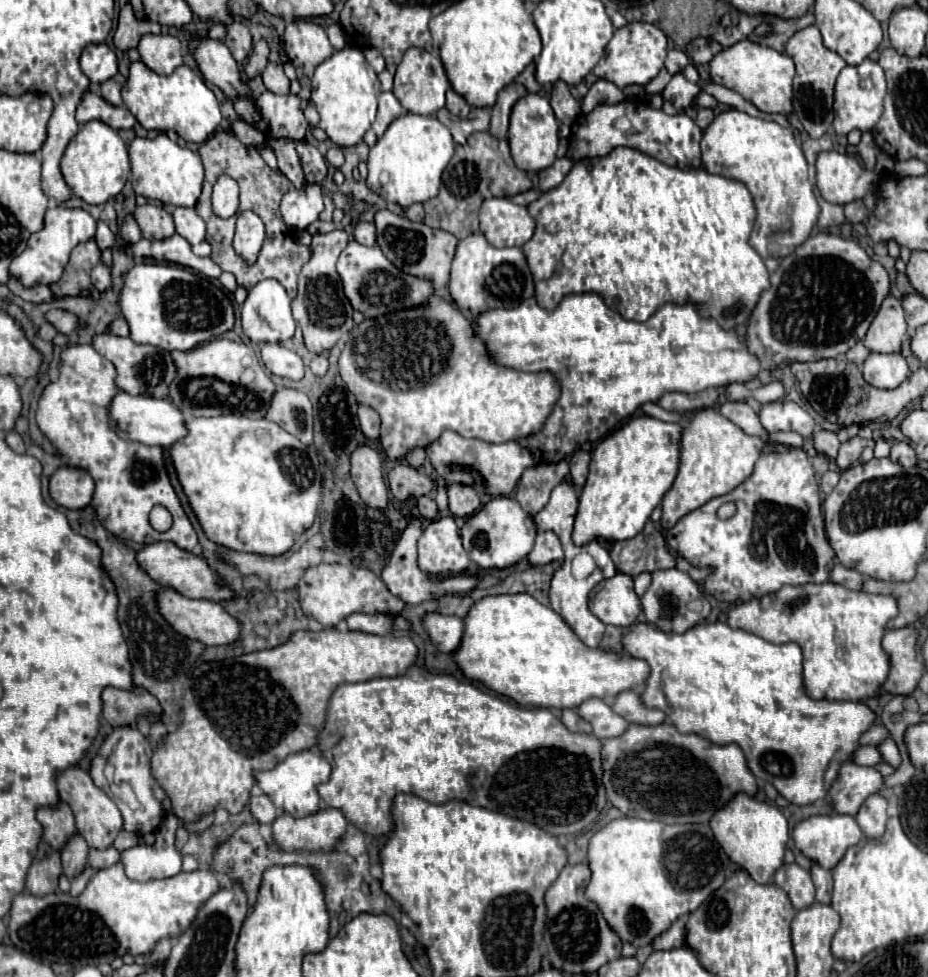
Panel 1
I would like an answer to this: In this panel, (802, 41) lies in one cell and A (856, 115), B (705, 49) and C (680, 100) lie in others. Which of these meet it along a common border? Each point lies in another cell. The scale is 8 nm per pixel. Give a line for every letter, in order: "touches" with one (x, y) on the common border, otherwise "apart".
A: touches (833, 97)
B: apart
C: apart

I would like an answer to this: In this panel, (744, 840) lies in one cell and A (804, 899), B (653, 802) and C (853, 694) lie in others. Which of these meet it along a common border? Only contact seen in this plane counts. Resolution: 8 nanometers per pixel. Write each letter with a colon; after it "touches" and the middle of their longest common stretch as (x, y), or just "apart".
A: touches (775, 872)
B: touches (728, 802)
C: apart

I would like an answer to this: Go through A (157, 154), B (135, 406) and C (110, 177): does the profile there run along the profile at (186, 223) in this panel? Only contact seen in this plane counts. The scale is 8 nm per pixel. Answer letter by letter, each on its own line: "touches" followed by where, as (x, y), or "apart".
A: touches (182, 206)
B: apart
C: apart

